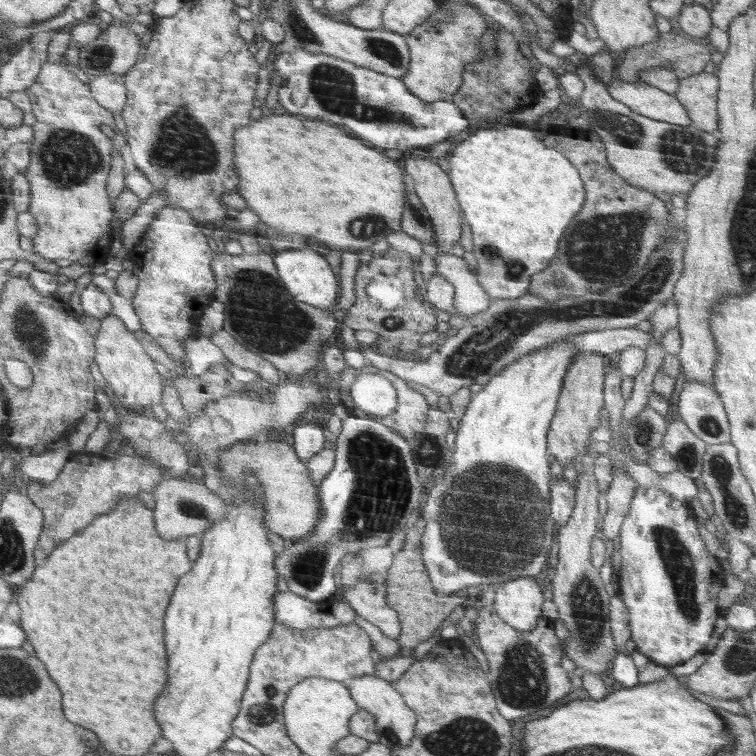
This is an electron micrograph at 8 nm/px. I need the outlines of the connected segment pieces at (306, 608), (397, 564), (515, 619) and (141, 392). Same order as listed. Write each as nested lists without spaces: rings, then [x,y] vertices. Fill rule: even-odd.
[[[284,590],[275,594],[274,605],[275,622],[296,630],[341,627],[358,619],[355,609],[338,594],[316,602]]]
[[[413,525],[404,534],[403,548],[393,556],[392,566],[387,572],[387,605],[393,608],[399,616],[402,630],[397,636],[399,645],[404,652],[410,652],[422,641],[438,633],[438,626],[442,622],[430,622],[430,620],[442,620],[444,616],[450,616],[454,608],[462,604],[462,596],[446,596],[436,593],[425,571],[423,556],[421,553],[421,534],[423,529]]]
[[[522,577],[499,585],[495,601],[496,612],[504,622],[520,632],[531,631],[542,614],[544,596],[532,577]]]
[[[118,313],[102,321],[97,330],[97,364],[104,378],[107,380],[114,394],[120,410],[132,412],[149,412],[154,404],[162,400],[162,380],[154,368],[152,358],[144,352],[142,344],[134,338],[132,332],[126,330],[124,322]]]

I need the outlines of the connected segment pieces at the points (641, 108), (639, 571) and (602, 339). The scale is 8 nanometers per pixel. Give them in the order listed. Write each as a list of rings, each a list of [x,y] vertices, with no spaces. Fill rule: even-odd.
[[[615,76],[607,83],[607,91],[614,100],[631,108],[632,112],[638,112],[652,120],[680,126],[691,124],[691,117],[678,98],[655,86],[639,81],[621,81]]]
[[[638,486],[619,532],[622,563],[618,585],[622,596],[620,600],[628,609],[631,639],[637,646],[636,650],[667,668],[686,662],[706,650],[720,610],[716,598],[720,584],[724,584],[725,570],[720,568],[720,562],[712,554],[706,552],[705,542],[692,516],[694,514],[685,501],[672,498],[664,489]]]
[[[635,328],[600,330],[574,336],[568,345],[574,345],[580,353],[598,353],[603,356],[617,356],[626,348],[646,350],[656,341],[646,332]]]

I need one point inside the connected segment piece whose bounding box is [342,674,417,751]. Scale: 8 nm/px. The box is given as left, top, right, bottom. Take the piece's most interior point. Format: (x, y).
(395, 723)

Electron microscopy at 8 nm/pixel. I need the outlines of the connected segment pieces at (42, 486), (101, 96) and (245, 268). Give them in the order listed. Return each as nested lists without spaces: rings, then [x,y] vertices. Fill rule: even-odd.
[[[120,454],[74,455],[62,474],[52,484],[33,480],[28,488],[31,499],[46,512],[46,528],[38,543],[35,555],[37,558],[48,558],[62,542],[74,538],[80,530],[94,523],[99,516],[108,514],[124,497],[138,498],[138,492],[151,492],[165,477],[166,472],[152,460],[139,459],[139,456]],[[68,512],[66,516],[60,516]],[[62,522],[62,526],[60,526]]]
[[[111,74],[96,77],[90,82],[95,98],[100,104],[119,114],[126,102],[124,79],[123,75]]]
[[[269,251],[258,254],[230,255],[226,252],[217,253],[211,267],[215,269],[216,280],[220,288],[215,288],[214,299],[222,302],[222,290],[231,290],[228,294],[226,320],[224,331],[237,340],[240,346],[261,356],[270,362],[286,377],[297,377],[308,374],[312,366],[316,366],[320,358],[322,342],[334,332],[336,322],[332,312],[349,312],[354,305],[355,276],[360,262],[360,254],[355,251],[345,251],[340,256],[340,284],[342,296],[340,302],[328,310],[318,310],[310,304],[297,300],[288,292],[279,269],[276,268],[275,255]]]

